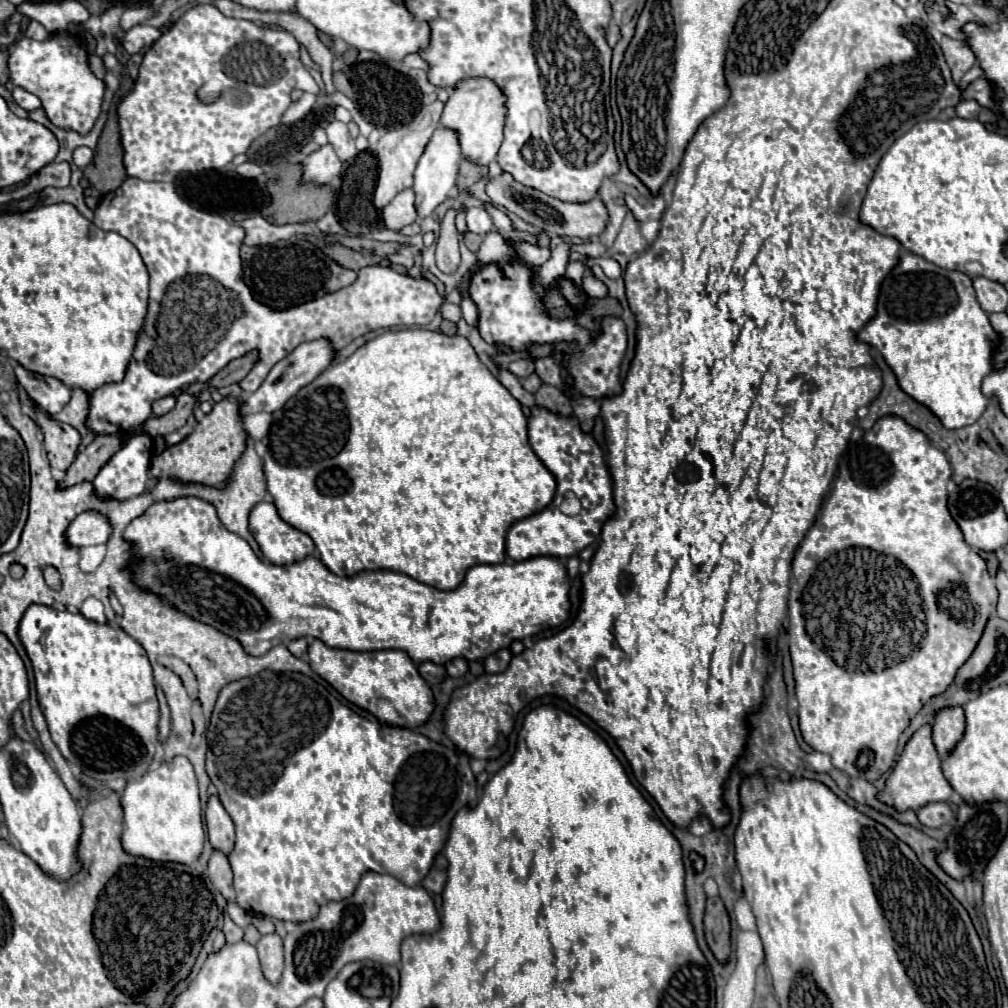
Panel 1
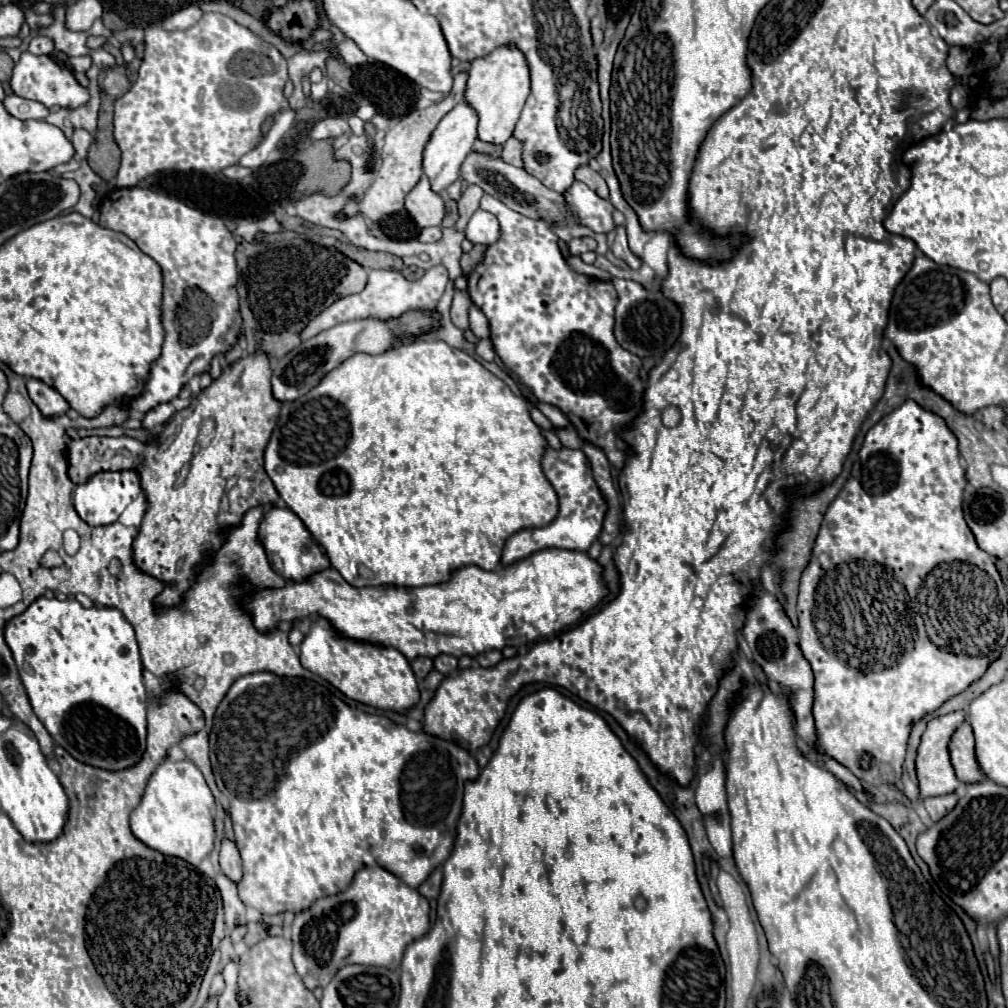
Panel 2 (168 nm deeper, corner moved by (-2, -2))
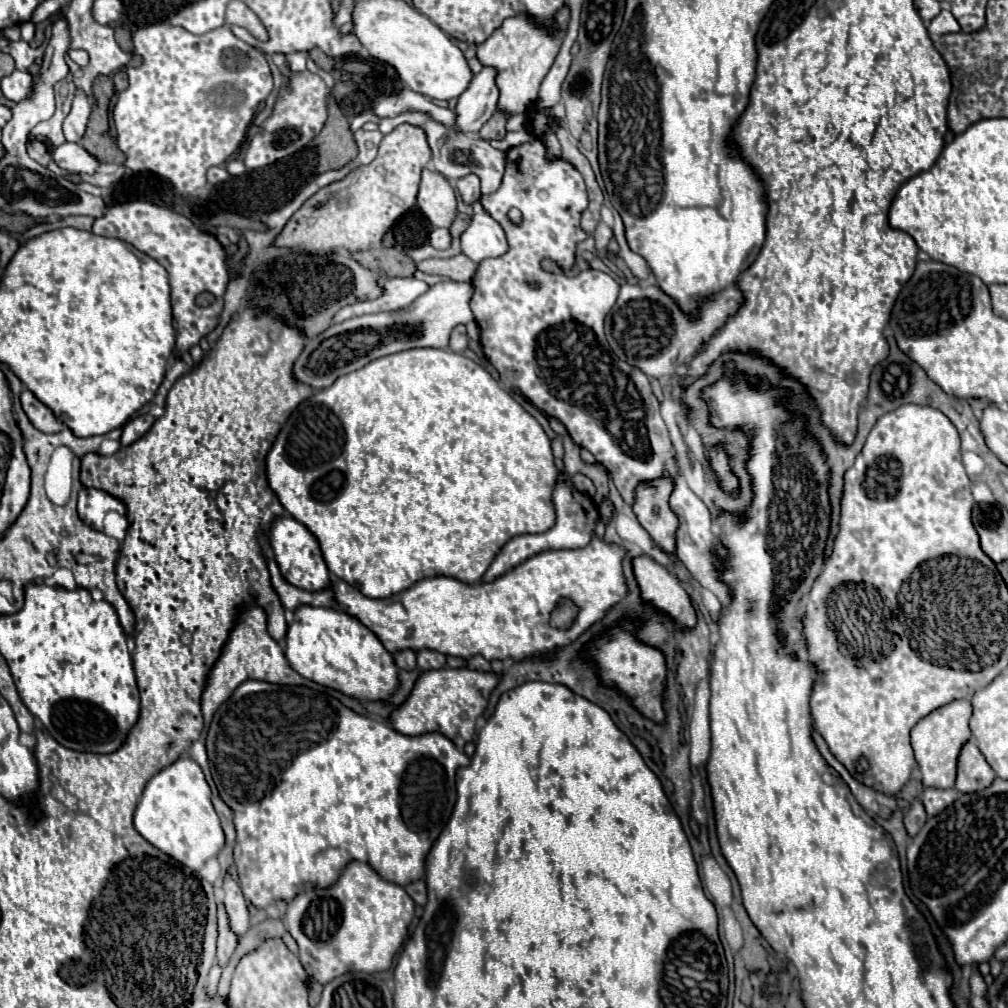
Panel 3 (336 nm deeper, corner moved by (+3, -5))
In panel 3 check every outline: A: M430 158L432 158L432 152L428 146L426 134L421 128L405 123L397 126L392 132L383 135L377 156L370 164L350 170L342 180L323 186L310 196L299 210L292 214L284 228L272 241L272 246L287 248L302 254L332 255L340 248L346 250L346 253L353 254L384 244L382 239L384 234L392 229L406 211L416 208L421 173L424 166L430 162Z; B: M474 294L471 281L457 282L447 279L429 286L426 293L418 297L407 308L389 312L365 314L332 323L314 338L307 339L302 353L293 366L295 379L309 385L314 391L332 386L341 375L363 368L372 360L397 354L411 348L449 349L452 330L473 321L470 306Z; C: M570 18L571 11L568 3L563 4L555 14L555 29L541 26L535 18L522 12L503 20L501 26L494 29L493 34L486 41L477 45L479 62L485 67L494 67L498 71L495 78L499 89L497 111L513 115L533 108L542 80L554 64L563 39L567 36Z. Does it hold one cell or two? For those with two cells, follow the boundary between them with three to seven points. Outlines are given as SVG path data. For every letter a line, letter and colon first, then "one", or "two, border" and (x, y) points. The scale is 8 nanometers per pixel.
A: one
B: one
C: one

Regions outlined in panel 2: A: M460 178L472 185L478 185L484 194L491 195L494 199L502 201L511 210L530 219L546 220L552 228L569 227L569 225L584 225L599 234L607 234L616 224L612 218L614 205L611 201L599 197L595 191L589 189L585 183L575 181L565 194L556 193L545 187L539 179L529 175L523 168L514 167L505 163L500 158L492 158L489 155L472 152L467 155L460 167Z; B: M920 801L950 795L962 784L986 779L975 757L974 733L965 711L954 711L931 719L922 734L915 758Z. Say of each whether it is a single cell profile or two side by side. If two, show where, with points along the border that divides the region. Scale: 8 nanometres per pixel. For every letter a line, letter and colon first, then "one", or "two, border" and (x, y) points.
A: two, border (564, 194), (563, 198), (580, 224)
B: two, border (966, 719), (954, 730), (947, 745), (952, 769), (961, 784)

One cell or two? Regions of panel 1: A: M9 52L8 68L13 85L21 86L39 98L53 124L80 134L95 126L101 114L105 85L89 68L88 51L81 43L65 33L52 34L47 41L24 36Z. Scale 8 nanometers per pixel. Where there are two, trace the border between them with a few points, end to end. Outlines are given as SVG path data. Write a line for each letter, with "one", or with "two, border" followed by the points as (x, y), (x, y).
A: one

